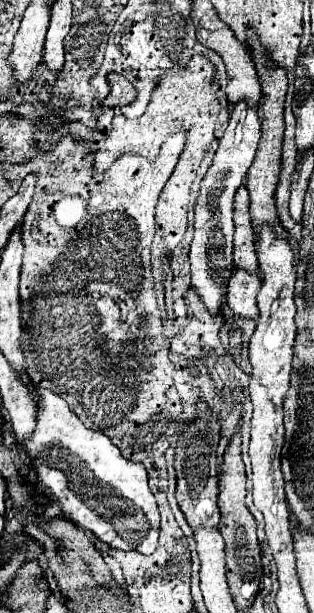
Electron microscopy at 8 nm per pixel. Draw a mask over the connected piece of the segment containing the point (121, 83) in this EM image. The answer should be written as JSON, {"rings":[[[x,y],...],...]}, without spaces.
{"rings":[[[109,74],[107,80],[111,84],[111,94],[103,100],[103,106],[117,108],[117,106],[127,106],[127,104],[131,104],[135,100],[137,90],[127,78],[123,78],[119,74]]]}

